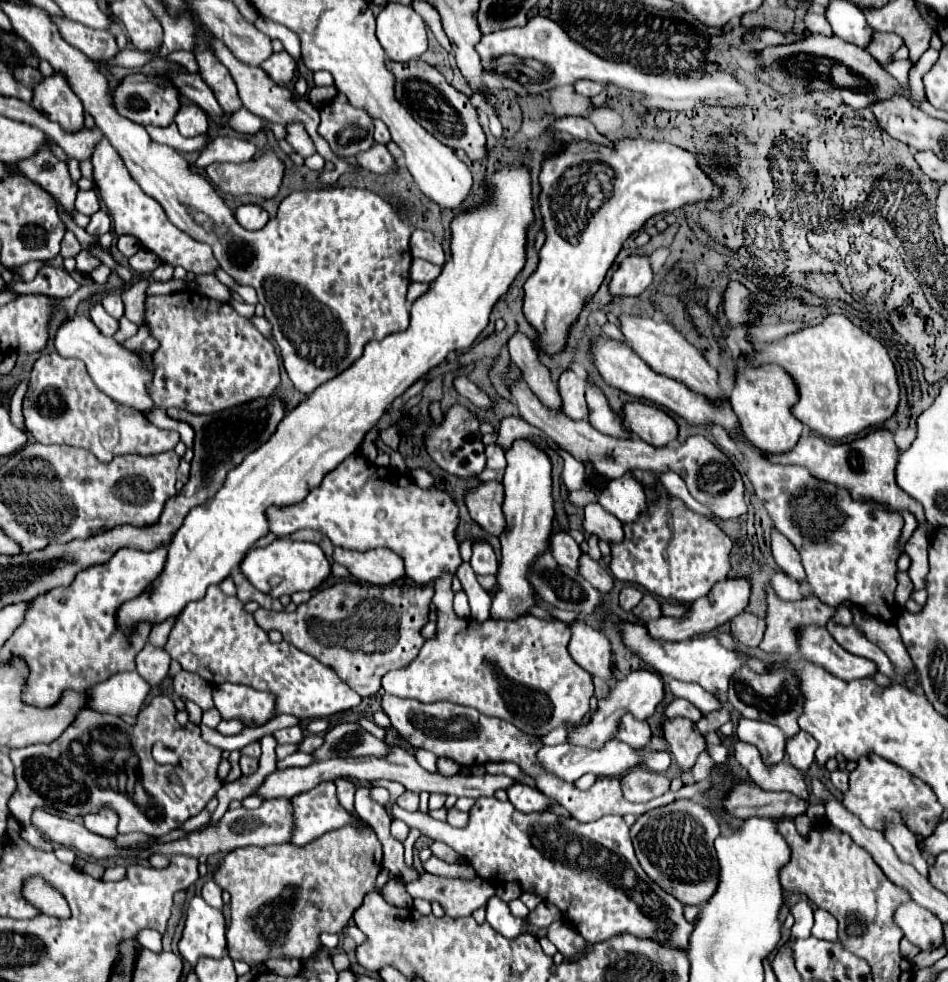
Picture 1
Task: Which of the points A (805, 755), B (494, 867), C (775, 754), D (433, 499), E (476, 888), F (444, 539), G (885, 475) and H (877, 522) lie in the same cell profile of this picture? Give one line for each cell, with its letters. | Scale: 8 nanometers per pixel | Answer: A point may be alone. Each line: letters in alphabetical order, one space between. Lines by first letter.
A
B
C
D F
E
G
H

